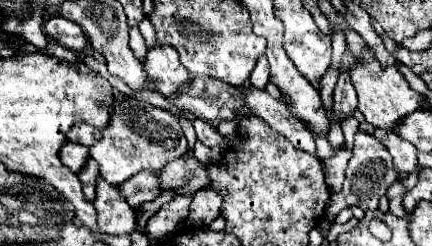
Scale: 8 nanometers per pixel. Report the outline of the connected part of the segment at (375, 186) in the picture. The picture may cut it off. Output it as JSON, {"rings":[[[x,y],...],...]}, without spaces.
{"rings":[[[357,133],[355,143],[353,143],[353,157],[349,161],[347,173],[345,173],[345,183],[341,193],[331,197],[331,207],[327,207],[327,213],[337,215],[341,209],[349,207],[361,207],[363,211],[375,211],[379,209],[379,199],[387,193],[389,185],[399,177],[399,173],[393,169],[391,155],[389,151],[379,145],[379,141],[373,135],[367,133]]]}

